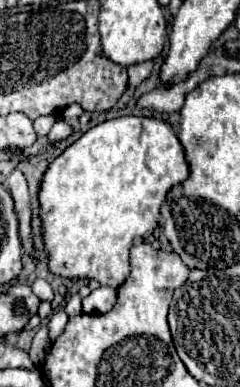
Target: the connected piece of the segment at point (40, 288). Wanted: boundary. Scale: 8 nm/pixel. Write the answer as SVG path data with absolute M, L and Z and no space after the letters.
M36 279L34 281L34 293L40 297L41 301L51 302L54 298L54 292L51 285L44 279Z

